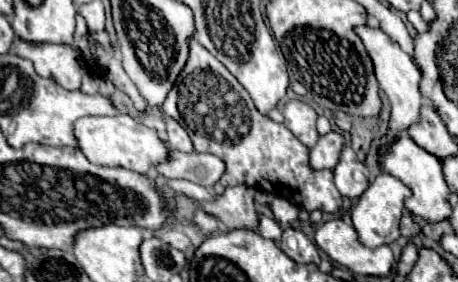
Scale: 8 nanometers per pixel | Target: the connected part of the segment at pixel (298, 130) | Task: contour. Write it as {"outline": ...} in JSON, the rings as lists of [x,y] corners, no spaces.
{"outline":[[[300,100],[286,102],[284,110],[284,124],[290,128],[290,132],[308,148],[312,148],[318,142],[316,132],[316,112],[312,106]]]}

